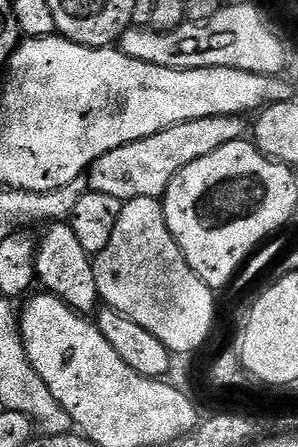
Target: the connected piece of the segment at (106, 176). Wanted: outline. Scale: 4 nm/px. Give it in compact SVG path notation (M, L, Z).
M210 116L197 118L189 122L181 122L153 134L149 138L141 138L137 142L129 142L125 146L117 146L117 150L109 150L109 154L101 154L91 163L85 175L87 187L97 194L107 194L122 202L133 198L153 198L159 200L165 193L169 182L189 162L197 162L197 158L205 158L205 154L213 154L220 146L229 146L229 142L244 139L249 124L243 116Z

